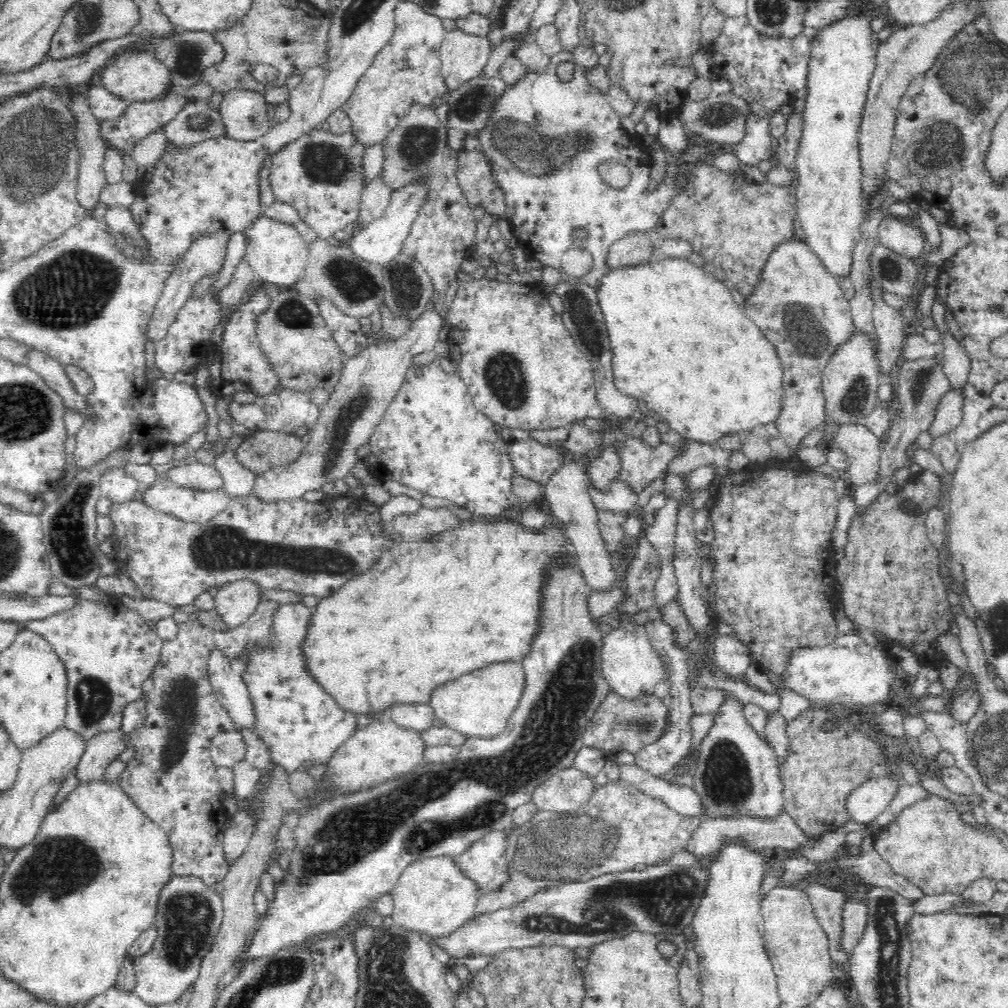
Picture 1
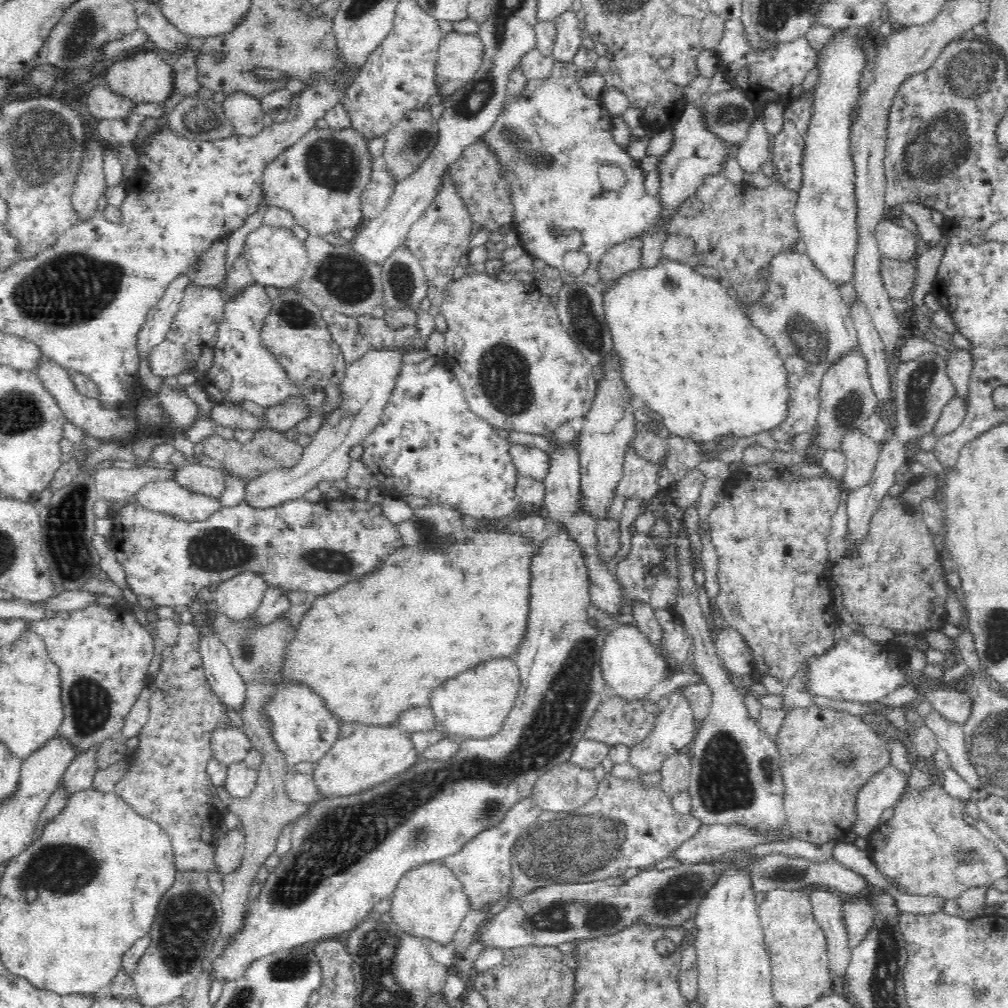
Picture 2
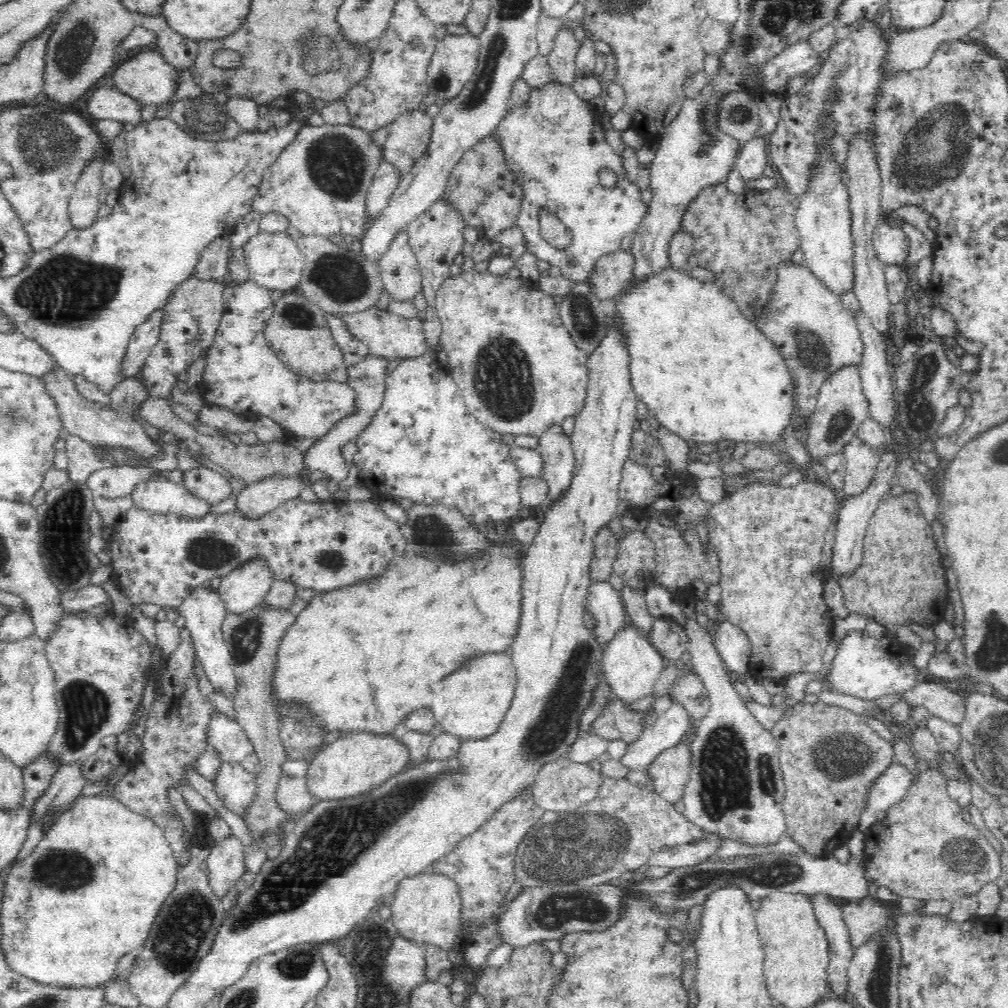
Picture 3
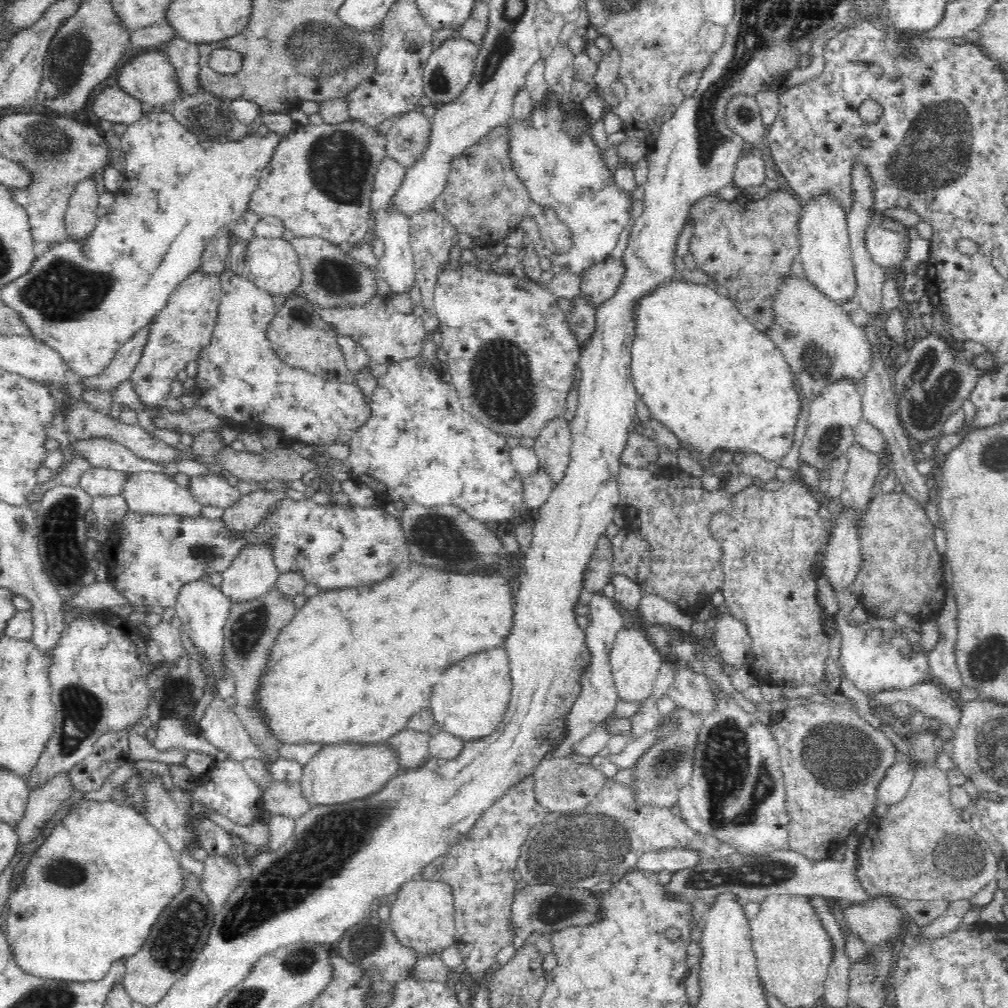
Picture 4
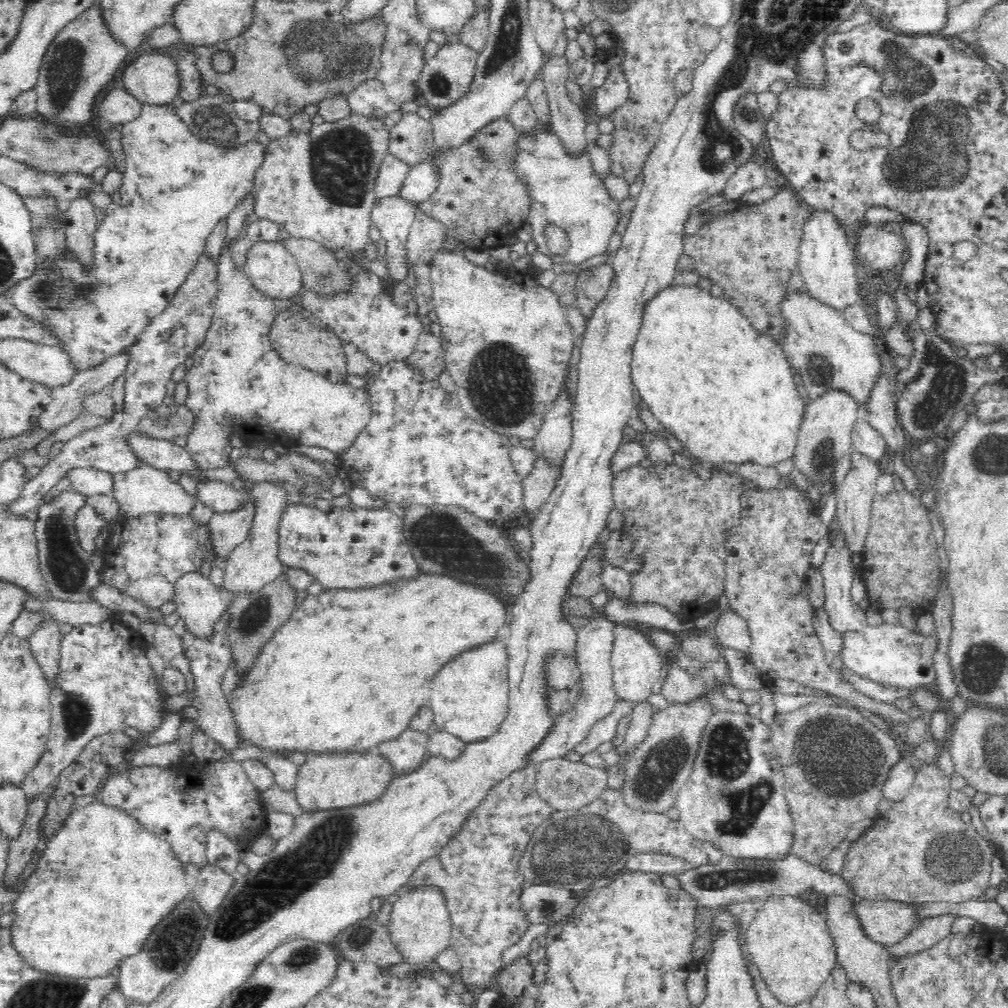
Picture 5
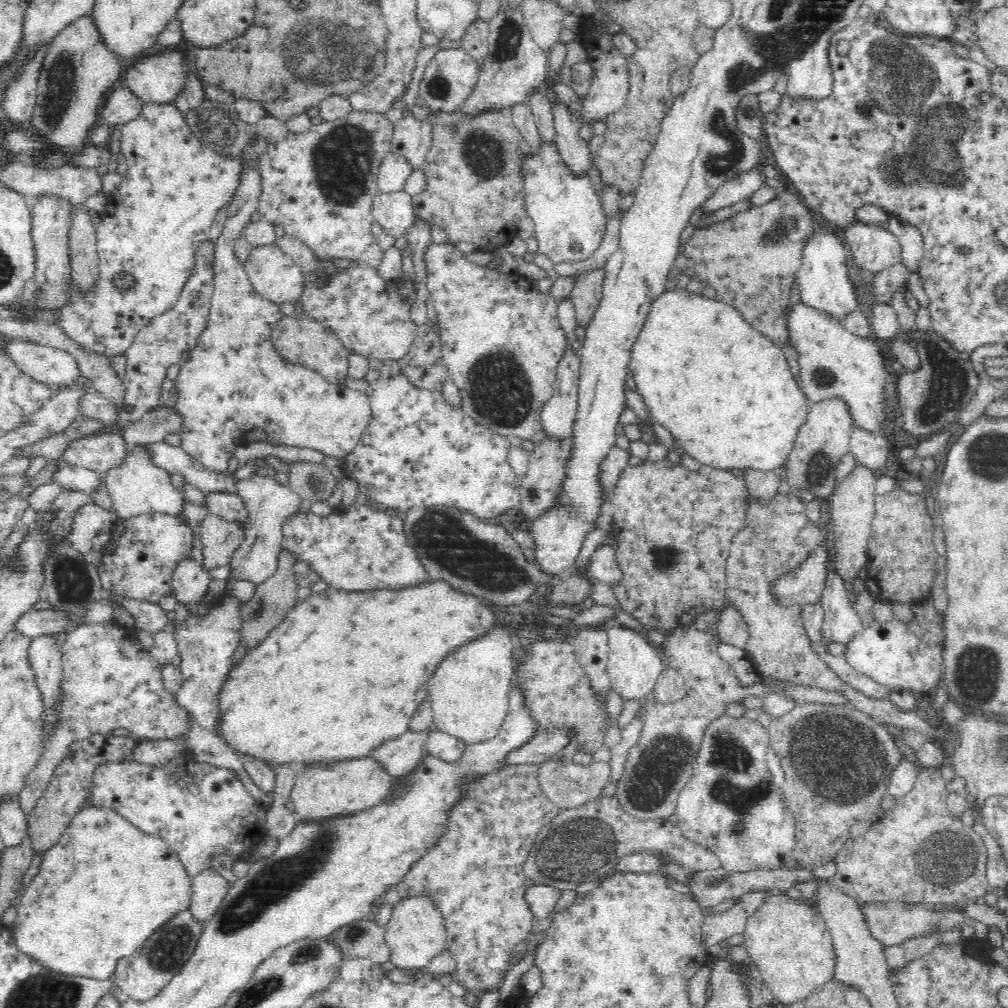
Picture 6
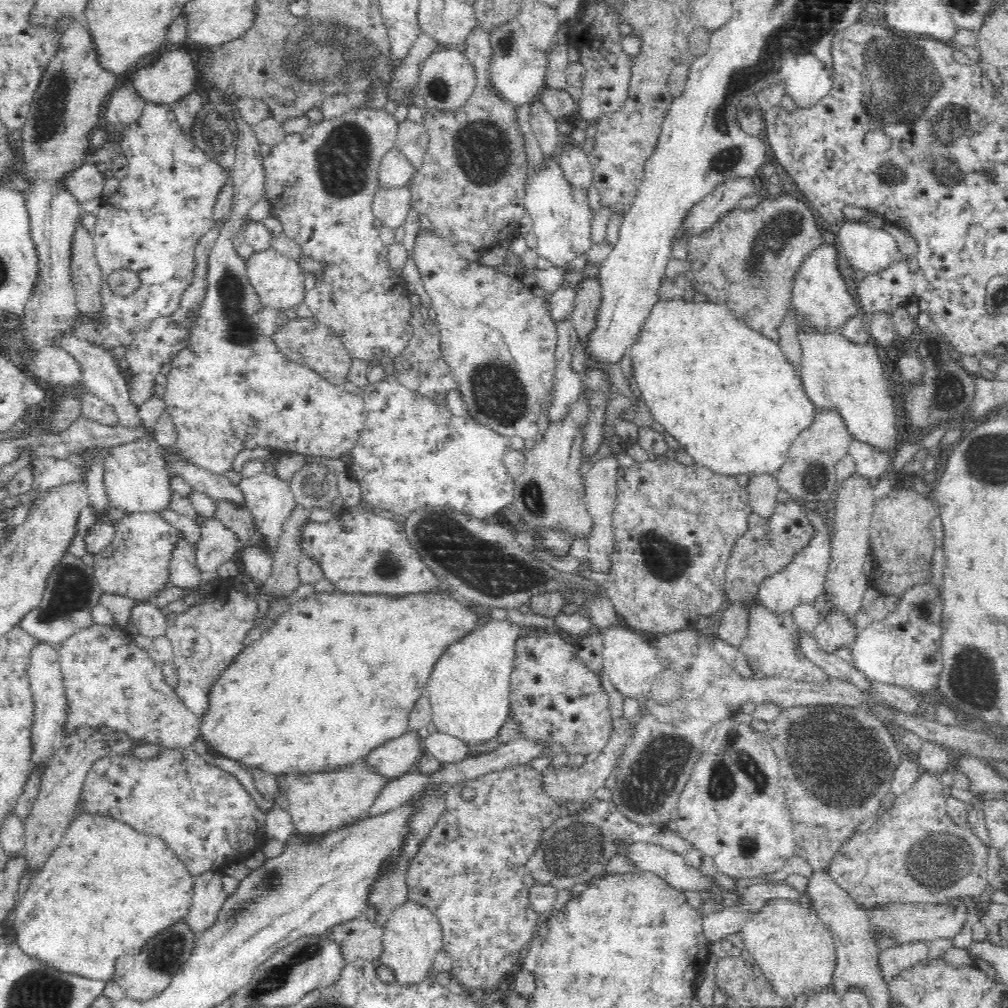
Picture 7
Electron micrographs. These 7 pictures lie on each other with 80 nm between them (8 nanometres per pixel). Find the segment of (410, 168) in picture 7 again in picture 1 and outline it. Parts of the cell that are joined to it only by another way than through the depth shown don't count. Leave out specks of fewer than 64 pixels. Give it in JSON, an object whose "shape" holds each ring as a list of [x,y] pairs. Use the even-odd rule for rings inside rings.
{"shape":[[[383,172],[378,173],[369,183],[365,183],[357,227],[378,218],[384,212],[390,202],[392,191],[393,188],[384,181]]]}

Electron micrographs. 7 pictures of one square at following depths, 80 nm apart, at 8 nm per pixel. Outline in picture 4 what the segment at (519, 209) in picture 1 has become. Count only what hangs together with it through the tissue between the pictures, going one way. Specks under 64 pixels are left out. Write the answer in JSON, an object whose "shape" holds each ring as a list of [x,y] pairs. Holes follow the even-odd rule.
{"shape":[[[547,96],[545,106],[534,112],[526,122],[511,121],[510,125],[510,158],[514,170],[526,184],[530,198],[542,208],[550,208],[556,218],[568,226],[572,246],[566,256],[558,258],[556,253],[542,246],[536,220],[526,217],[519,227],[532,240],[539,256],[548,256],[554,262],[564,260],[572,262],[570,270],[581,274],[596,263],[607,259],[615,248],[619,235],[631,223],[631,194],[614,185],[614,171],[606,168],[604,155],[596,146],[589,134],[584,134],[578,141],[571,140],[561,128],[562,113],[558,104]]]}

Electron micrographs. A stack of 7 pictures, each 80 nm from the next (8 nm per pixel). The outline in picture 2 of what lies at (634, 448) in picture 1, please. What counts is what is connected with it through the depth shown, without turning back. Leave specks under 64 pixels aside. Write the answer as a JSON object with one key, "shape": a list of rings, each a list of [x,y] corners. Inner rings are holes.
{"shape":[[[631,446],[624,458],[623,476],[617,488],[618,496],[628,499],[637,498],[642,502],[652,502],[652,498],[660,498],[660,496],[666,496],[667,499],[675,489],[661,488],[656,483],[658,472],[665,465],[664,462],[664,460],[656,464],[647,462],[639,458]]]}

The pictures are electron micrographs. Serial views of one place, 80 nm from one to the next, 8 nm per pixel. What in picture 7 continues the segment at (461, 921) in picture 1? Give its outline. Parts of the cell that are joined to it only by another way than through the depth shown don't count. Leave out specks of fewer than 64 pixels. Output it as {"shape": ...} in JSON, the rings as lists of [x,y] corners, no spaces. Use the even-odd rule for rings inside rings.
{"shape":[[[406,902],[388,912],[388,920],[383,926],[381,953],[377,959],[380,964],[390,968],[396,984],[414,987],[433,976],[434,958],[443,948],[441,932],[436,918],[428,910],[420,908],[416,903]]]}

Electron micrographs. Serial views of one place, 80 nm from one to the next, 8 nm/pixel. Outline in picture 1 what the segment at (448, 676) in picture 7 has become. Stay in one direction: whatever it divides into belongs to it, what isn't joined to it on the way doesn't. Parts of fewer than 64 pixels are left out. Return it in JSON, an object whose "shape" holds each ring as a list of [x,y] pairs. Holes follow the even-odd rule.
{"shape":[[[506,661],[492,664],[494,672],[480,668],[472,674],[460,676],[440,688],[430,696],[430,706],[434,708],[438,720],[443,726],[483,741],[500,734],[507,725],[507,720],[517,707],[524,686],[524,673],[519,661]]]}

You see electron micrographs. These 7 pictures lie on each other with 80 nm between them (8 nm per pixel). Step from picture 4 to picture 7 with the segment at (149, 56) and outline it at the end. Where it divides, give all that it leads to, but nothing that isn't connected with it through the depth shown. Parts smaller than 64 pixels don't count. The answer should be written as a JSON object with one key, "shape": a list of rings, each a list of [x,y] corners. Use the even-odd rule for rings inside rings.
{"shape":[[[182,46],[171,47],[162,53],[152,64],[138,69],[132,76],[132,84],[145,101],[160,105],[171,106],[186,98],[190,92],[196,91],[198,68],[192,62],[192,56],[184,51]]]}

